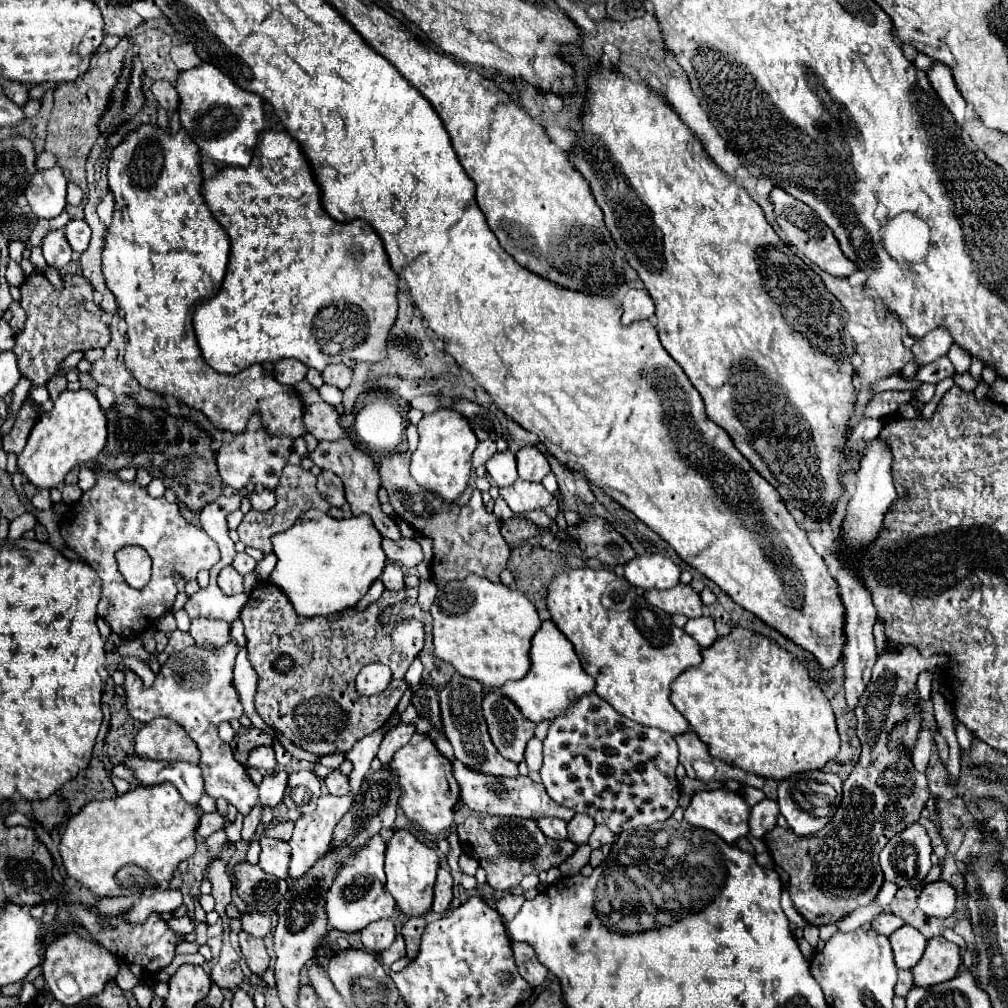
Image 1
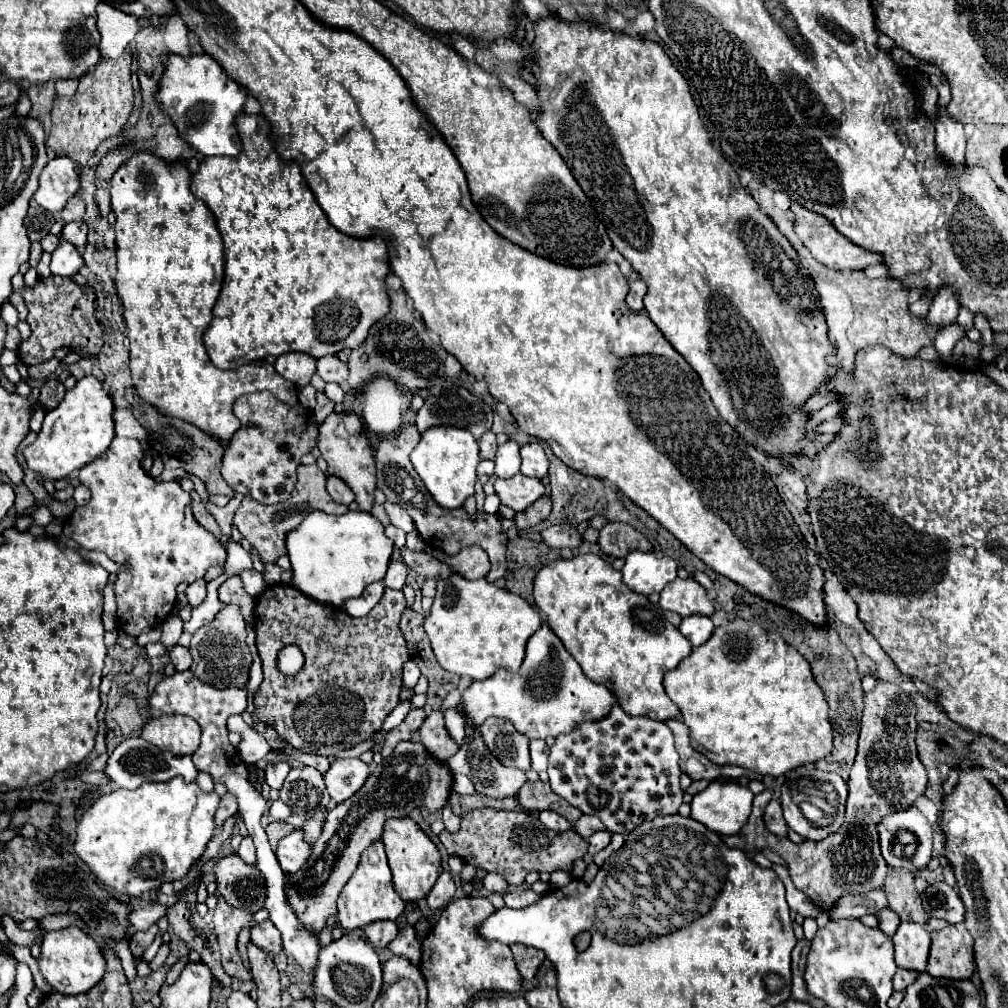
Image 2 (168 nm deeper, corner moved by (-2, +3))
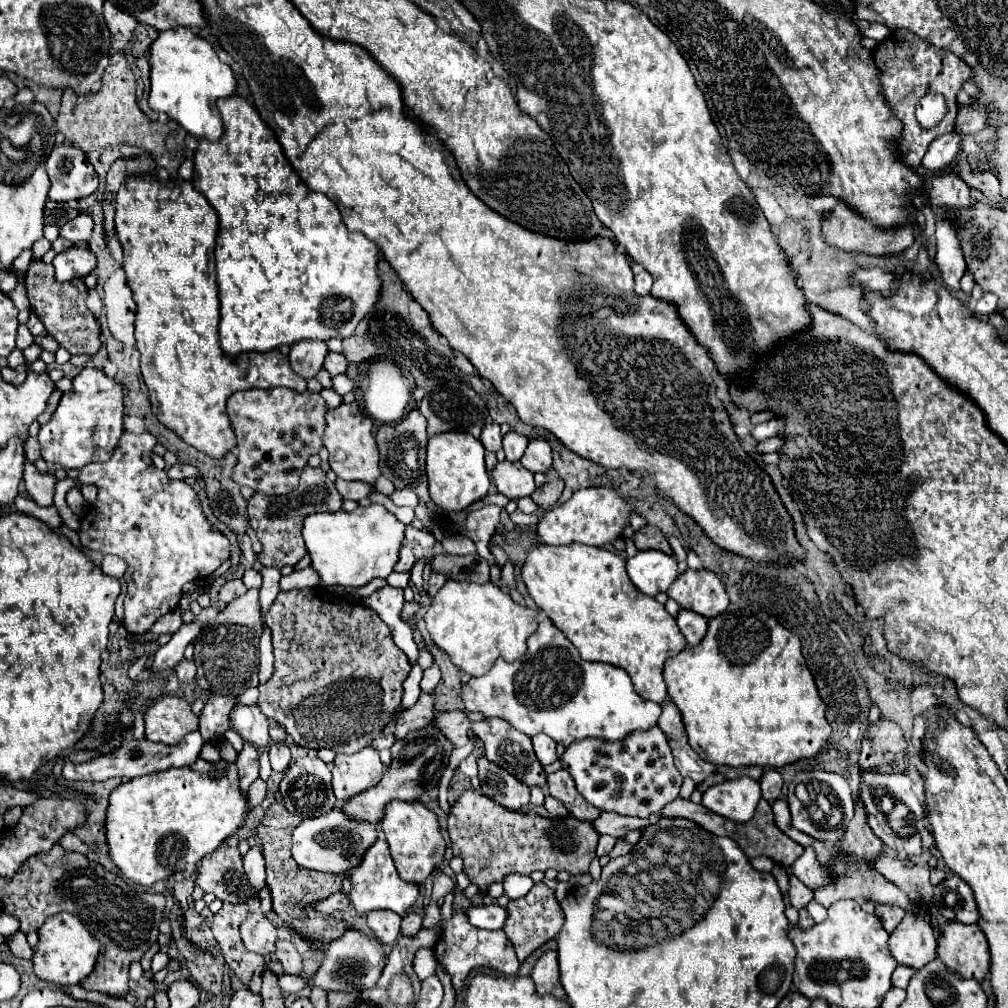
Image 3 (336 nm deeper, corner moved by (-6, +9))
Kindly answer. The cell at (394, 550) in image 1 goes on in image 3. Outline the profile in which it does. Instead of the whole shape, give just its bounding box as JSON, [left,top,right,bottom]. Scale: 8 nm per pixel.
[430,554,490,584]

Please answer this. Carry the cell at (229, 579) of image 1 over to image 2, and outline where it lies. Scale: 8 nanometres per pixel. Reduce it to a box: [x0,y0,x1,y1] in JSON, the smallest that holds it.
[218,576,254,622]

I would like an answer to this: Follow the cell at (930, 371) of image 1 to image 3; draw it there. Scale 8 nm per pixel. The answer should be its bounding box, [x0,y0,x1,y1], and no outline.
[974,292,998,314]

